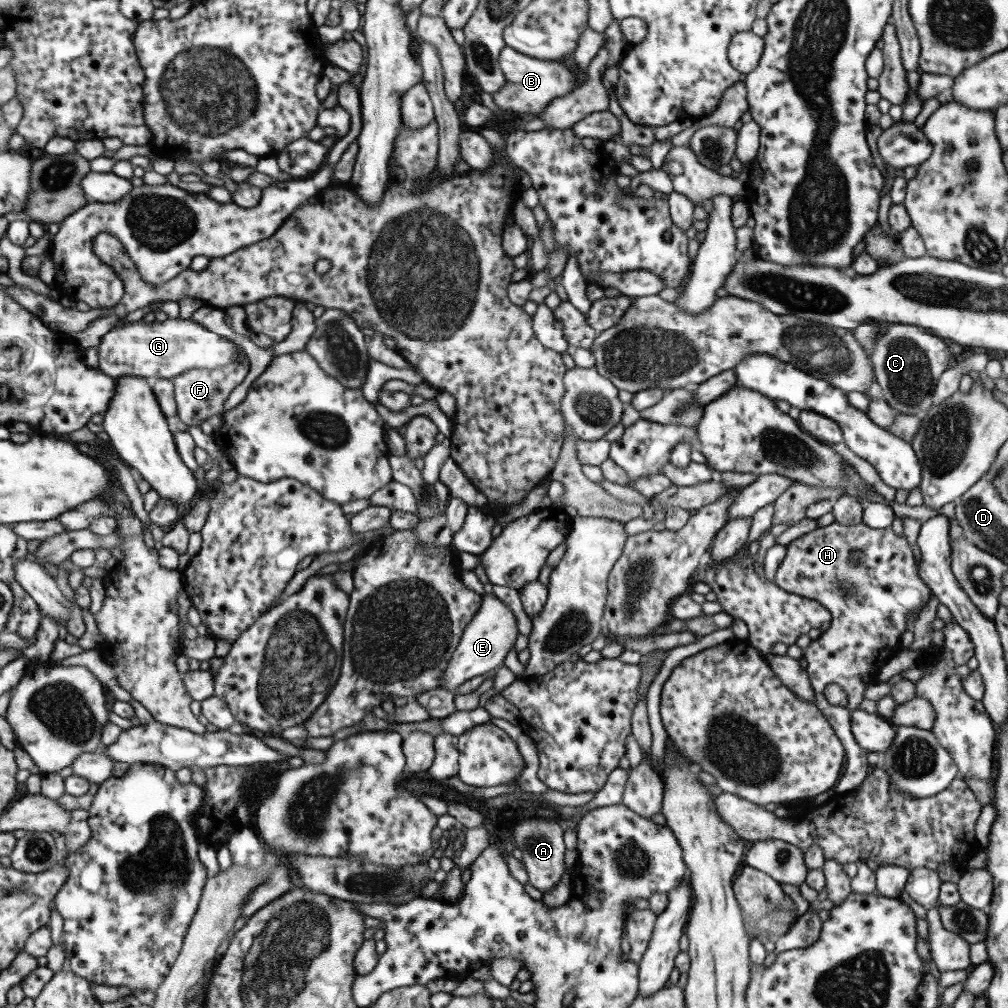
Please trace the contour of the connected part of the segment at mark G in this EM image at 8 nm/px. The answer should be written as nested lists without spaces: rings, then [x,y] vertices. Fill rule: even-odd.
[[[180,317],[163,322],[129,322],[113,327],[101,336],[95,348],[99,356],[99,369],[115,379],[121,376],[169,379],[192,369],[224,368],[241,360],[236,343],[191,318]]]

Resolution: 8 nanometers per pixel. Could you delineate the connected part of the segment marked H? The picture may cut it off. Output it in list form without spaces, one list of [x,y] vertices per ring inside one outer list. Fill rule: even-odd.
[[[838,522],[831,523],[828,526],[824,527],[816,527],[811,532],[808,532],[801,537],[798,537],[790,544],[787,545],[787,553],[784,557],[784,560],[780,563],[778,570],[776,571],[775,577],[773,578],[773,582],[778,588],[785,590],[790,594],[796,594],[798,596],[809,598],[813,601],[818,601],[822,606],[825,606],[831,614],[831,622],[830,627],[822,634],[817,640],[812,640],[810,645],[808,646],[806,652],[803,653],[803,658],[808,662],[806,666],[806,671],[809,674],[809,680],[814,690],[814,699],[816,699],[816,705],[820,709],[820,712],[828,719],[828,722],[832,725],[834,729],[835,735],[842,741],[843,748],[845,750],[845,766],[843,767],[843,773],[840,775],[839,781],[835,784],[834,790],[836,793],[847,793],[848,791],[853,791],[857,787],[859,787],[864,779],[869,775],[872,767],[868,764],[867,761],[867,752],[861,748],[861,746],[856,742],[854,738],[853,732],[851,731],[851,714],[853,710],[856,710],[860,707],[860,704],[865,700],[864,692],[866,692],[868,686],[874,685],[878,682],[879,672],[882,667],[884,667],[894,656],[898,655],[901,646],[901,636],[902,634],[910,629],[908,626],[908,614],[916,614],[916,611],[922,613],[927,610],[927,605],[929,602],[929,598],[932,596],[931,588],[919,577],[919,573],[916,567],[916,559],[914,559],[914,554],[912,553],[912,549],[910,545],[908,545],[908,541],[906,541],[905,536],[896,535],[894,531],[892,531],[892,527],[888,527],[885,529],[881,528],[872,528],[871,526],[866,526],[864,523],[853,524],[852,526],[846,526],[845,524],[840,524]],[[858,549],[863,552],[863,558],[859,558],[859,560],[851,560],[851,554]],[[829,684],[837,684],[840,686],[847,695],[848,705],[846,708],[842,708],[840,706],[833,706],[828,703],[824,695],[824,690]]]

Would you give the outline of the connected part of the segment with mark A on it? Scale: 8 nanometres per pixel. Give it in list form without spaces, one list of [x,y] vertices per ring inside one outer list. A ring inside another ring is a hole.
[[[544,817],[521,821],[512,830],[515,847],[522,850],[521,862],[526,867],[529,882],[542,894],[546,894],[547,890],[556,886],[565,873],[563,833],[560,821]]]

